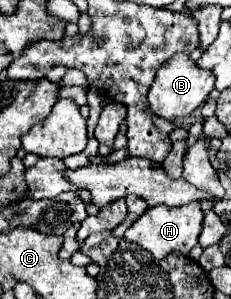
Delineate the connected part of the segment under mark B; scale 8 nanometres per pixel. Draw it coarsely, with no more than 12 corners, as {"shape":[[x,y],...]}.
{"shape":[[190,56],[166,60],[148,92],[150,110],[174,122],[214,90]]}

